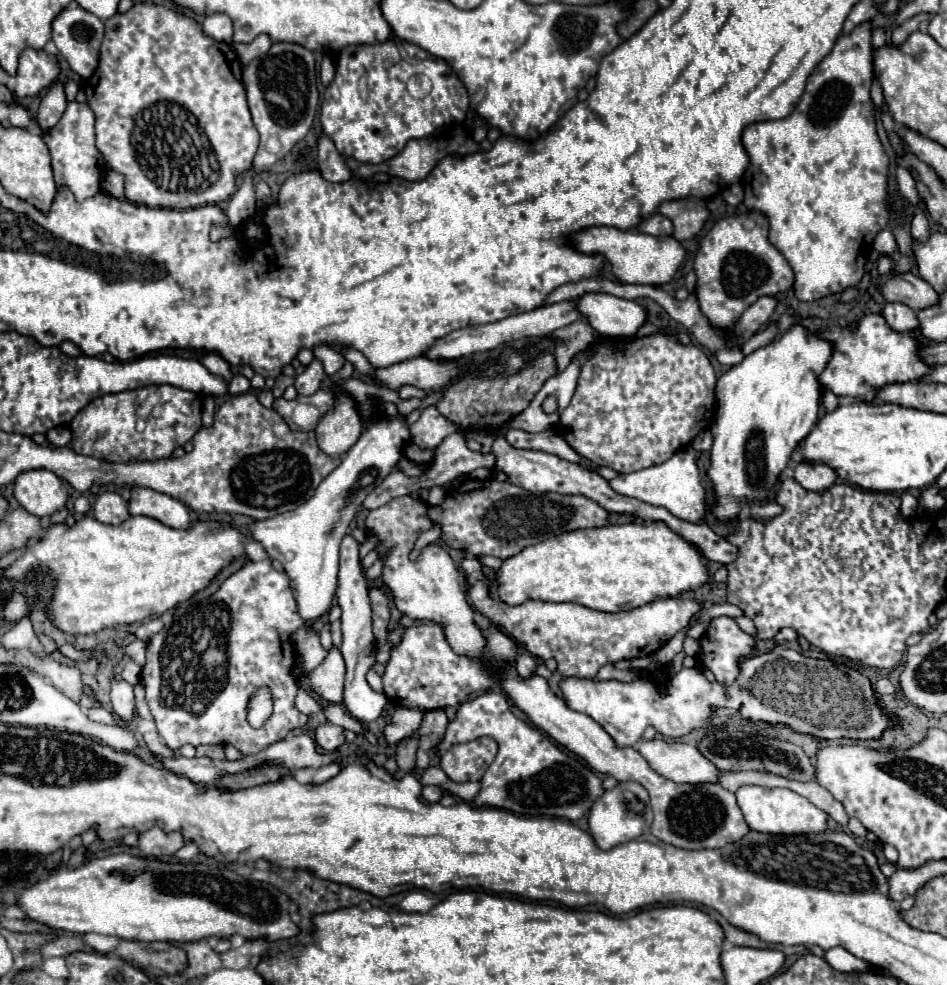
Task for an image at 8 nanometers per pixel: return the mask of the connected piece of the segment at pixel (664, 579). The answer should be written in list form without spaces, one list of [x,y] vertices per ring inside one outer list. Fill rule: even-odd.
[[[644,522],[644,524],[614,524],[602,528],[586,528],[564,532],[548,538],[536,546],[526,546],[512,558],[506,558],[496,570],[498,600],[508,606],[524,604],[530,600],[542,602],[576,602],[600,612],[622,612],[644,606],[658,598],[668,598],[682,594],[686,590],[696,590],[708,580],[706,566],[700,552],[692,544],[684,544],[666,524]]]

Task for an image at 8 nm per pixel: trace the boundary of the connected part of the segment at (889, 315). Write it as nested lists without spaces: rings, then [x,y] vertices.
[[[884,304],[882,316],[886,320],[886,324],[896,330],[896,332],[912,332],[916,330],[916,316],[912,316],[912,308],[908,308],[906,304]]]

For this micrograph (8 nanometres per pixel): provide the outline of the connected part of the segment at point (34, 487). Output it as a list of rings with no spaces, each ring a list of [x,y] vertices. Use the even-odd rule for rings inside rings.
[[[48,470],[22,472],[14,482],[16,500],[34,516],[50,516],[66,506],[66,484]]]

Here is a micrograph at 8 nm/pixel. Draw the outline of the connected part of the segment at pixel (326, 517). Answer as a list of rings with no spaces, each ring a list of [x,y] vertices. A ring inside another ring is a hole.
[[[406,416],[380,418],[362,432],[360,440],[346,452],[340,466],[334,472],[330,472],[330,476],[318,486],[316,494],[308,502],[304,502],[300,508],[292,512],[284,512],[280,516],[250,524],[248,532],[252,540],[260,542],[270,558],[280,560],[284,564],[284,570],[290,576],[290,584],[300,608],[300,616],[304,616],[306,624],[314,624],[322,614],[326,614],[336,594],[340,542],[346,536],[346,530],[352,518],[356,516],[356,510],[360,508],[362,500],[374,488],[374,484],[358,488],[362,472],[366,470],[374,474],[376,484],[380,484],[394,470],[394,466],[404,454],[404,444],[408,442],[410,432]]]

